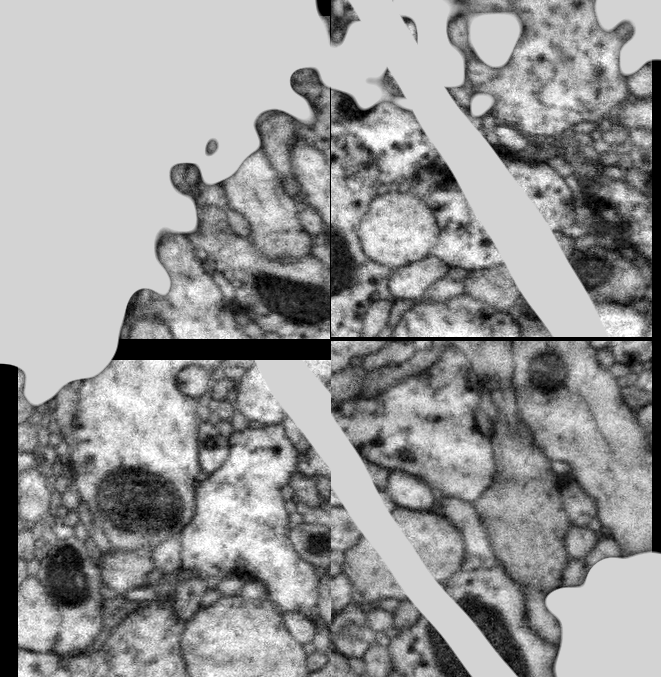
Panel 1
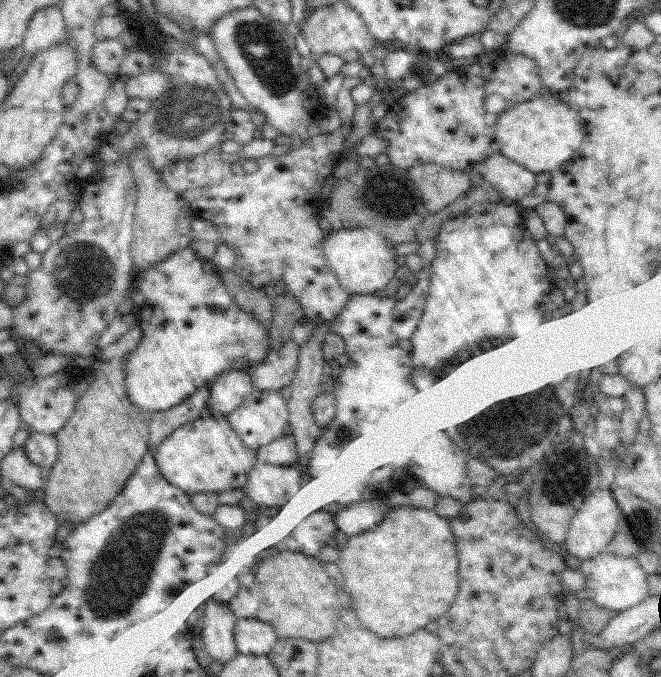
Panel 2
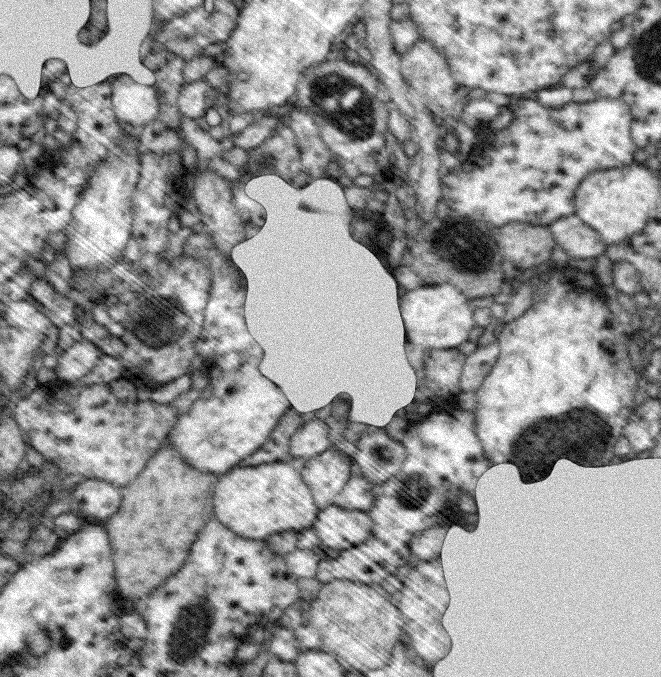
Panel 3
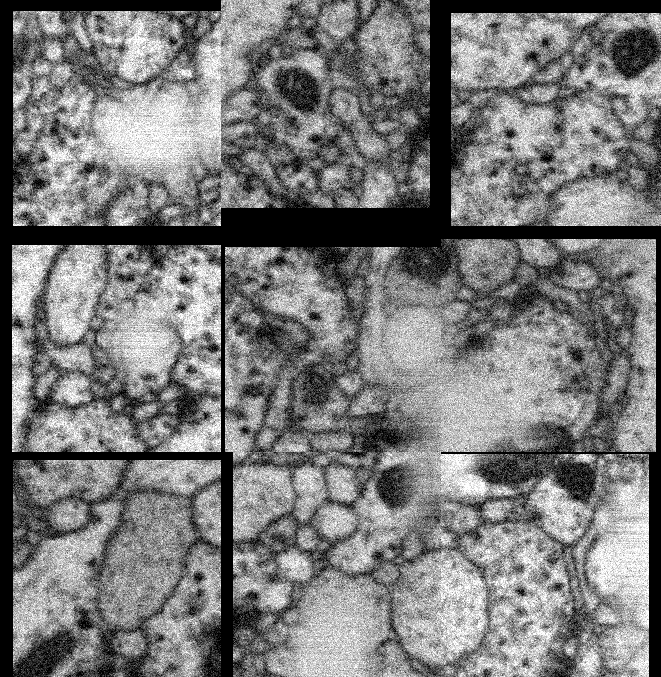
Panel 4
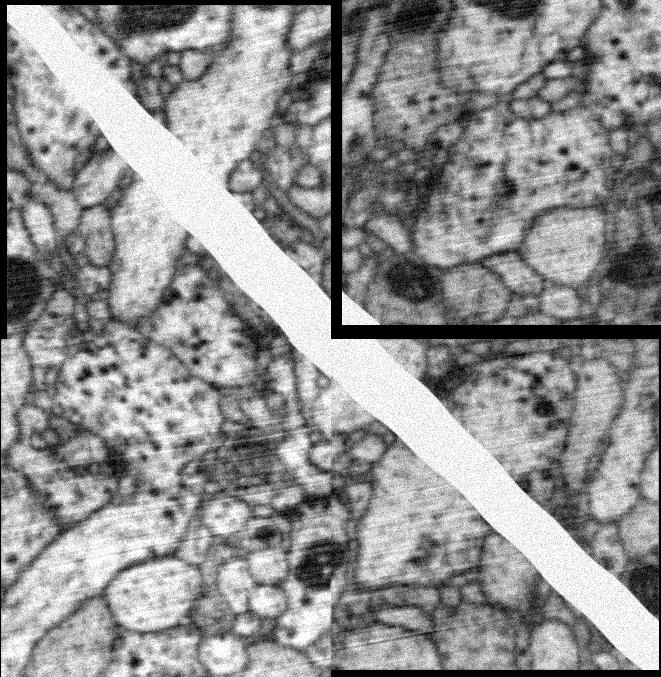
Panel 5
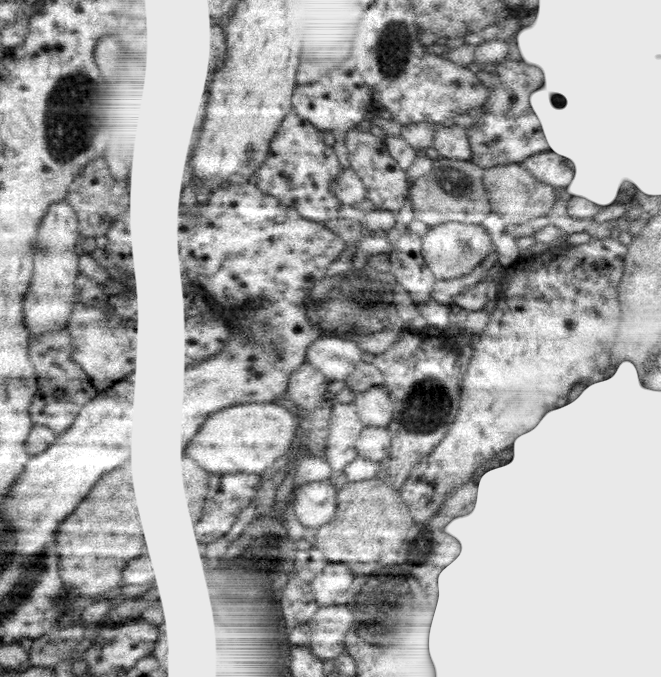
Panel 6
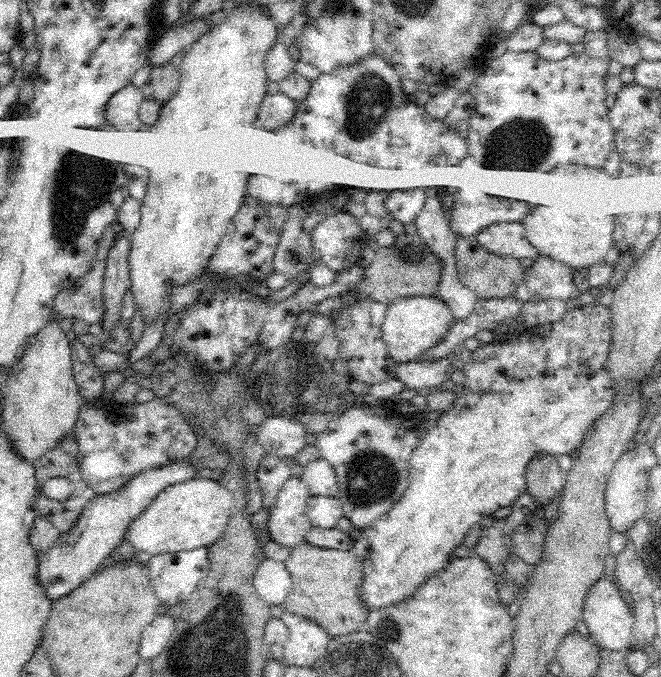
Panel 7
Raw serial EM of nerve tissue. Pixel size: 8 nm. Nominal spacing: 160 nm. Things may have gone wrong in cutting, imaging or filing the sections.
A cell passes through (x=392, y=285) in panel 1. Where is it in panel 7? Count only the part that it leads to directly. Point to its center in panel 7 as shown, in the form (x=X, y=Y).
(x=508, y=239)

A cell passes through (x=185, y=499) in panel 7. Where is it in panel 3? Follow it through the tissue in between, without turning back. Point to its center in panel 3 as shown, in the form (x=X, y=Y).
(x=262, y=501)

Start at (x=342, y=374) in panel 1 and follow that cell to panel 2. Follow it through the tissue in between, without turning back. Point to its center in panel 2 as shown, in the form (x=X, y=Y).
(x=289, y=313)

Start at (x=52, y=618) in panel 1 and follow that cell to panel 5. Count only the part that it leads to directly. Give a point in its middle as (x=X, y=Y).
(x=554, y=651)

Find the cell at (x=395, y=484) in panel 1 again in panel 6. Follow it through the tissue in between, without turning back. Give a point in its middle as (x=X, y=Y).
(x=336, y=357)

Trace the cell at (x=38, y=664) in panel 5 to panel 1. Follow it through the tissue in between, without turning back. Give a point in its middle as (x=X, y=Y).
(x=523, y=512)

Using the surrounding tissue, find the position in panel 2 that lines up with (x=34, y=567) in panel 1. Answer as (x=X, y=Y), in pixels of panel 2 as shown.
(x=604, y=476)

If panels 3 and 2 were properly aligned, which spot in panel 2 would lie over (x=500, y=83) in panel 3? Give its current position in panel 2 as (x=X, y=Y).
(x=420, y=26)

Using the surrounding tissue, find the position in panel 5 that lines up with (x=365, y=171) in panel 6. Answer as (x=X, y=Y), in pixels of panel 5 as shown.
(x=270, y=331)

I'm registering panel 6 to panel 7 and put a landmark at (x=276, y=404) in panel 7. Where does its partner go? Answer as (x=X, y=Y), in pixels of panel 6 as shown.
(x=328, y=322)

